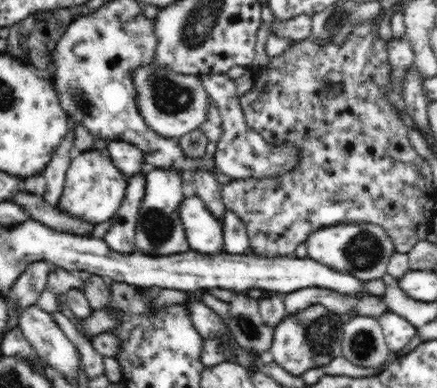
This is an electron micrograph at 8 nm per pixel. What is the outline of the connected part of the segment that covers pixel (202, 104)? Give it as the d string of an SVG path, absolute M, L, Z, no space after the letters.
M153 61L146 66L130 70L136 87L136 105L145 123L164 138L180 138L192 130L200 129L206 120L211 99L202 81L194 75L178 74L169 68L160 68Z

